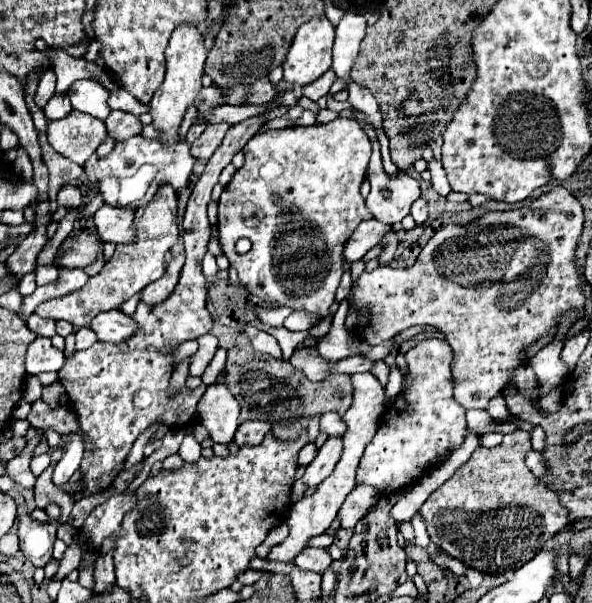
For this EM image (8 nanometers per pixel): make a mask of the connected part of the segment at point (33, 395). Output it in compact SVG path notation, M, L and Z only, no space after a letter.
M28 376L22 386L22 398L33 403L42 398L43 388L37 376Z

